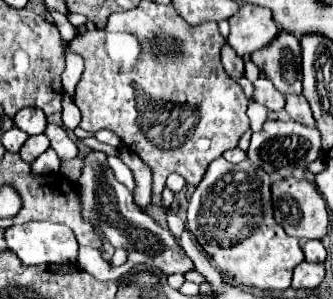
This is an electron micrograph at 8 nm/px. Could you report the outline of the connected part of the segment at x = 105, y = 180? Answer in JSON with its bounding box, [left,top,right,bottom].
[77,152,195,280]

